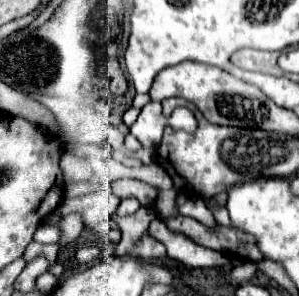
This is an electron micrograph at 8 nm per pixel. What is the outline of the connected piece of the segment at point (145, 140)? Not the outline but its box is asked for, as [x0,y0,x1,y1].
[131,101,167,149]

